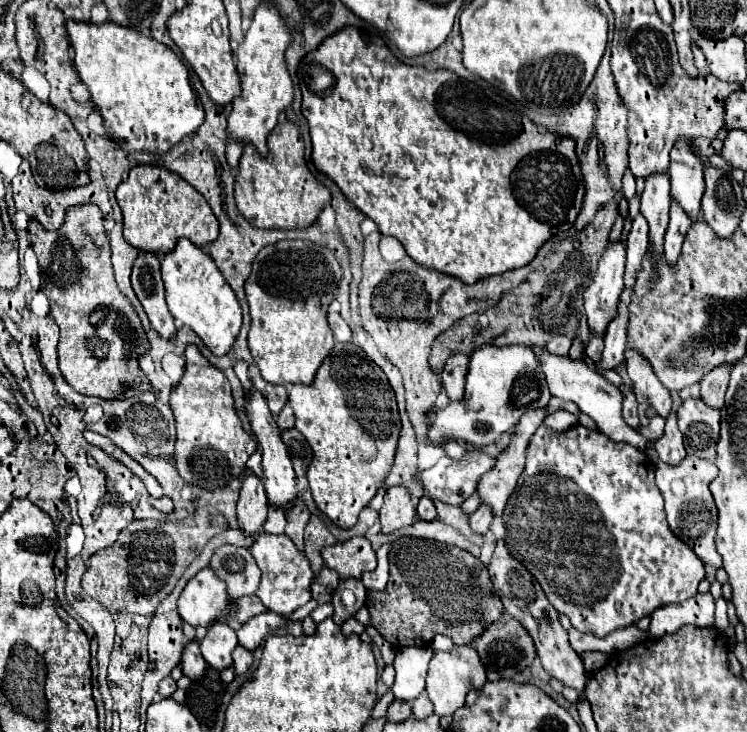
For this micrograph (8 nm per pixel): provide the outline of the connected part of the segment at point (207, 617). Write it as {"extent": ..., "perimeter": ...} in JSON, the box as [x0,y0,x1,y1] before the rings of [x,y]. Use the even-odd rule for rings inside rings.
{"extent":[178,567,230,627],"perimeter":[[[206,567],[198,571],[184,587],[178,599],[178,613],[192,627],[208,625],[226,615],[230,601],[226,583]]]}

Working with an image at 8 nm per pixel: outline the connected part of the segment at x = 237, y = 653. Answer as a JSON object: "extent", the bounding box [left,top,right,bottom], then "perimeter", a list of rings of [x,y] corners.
{"extent":[234,645,254,675],"perimeter":[[[238,645],[234,649],[234,671],[236,671],[236,675],[242,675],[252,665],[252,661],[254,661],[252,659],[252,651],[248,651],[242,645]]]}

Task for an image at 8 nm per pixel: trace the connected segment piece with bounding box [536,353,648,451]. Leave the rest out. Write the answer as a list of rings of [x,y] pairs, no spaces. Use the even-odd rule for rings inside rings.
[[[538,353],[536,357],[538,357],[538,363],[542,365],[550,393],[554,397],[576,403],[580,407],[580,411],[590,415],[596,421],[598,429],[602,433],[606,433],[610,439],[624,441],[624,443],[630,443],[630,445],[646,451],[648,441],[642,435],[638,435],[634,429],[630,429],[622,419],[622,393],[616,385],[610,385],[602,375],[598,375],[594,369],[586,367],[586,363],[582,359],[572,361],[570,357],[558,357],[552,353]]]

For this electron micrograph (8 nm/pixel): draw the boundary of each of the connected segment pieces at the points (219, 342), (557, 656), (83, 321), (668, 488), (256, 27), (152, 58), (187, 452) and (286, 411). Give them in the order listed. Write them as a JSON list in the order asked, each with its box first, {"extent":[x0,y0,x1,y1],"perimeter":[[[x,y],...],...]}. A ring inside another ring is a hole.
[{"extent":[162,239,242,355],"perimeter":[[[180,239],[174,251],[162,259],[162,279],[166,285],[166,303],[172,317],[188,325],[214,355],[226,355],[238,337],[242,311],[234,291],[228,287],[210,255],[192,245],[188,239]]]},{"extent":[486,539,586,695],"perimeter":[[[504,539],[496,541],[496,551],[494,551],[492,559],[486,563],[486,569],[490,573],[490,579],[494,583],[496,593],[500,595],[500,599],[504,603],[504,609],[510,613],[512,619],[520,621],[522,627],[534,639],[536,653],[542,661],[542,667],[552,677],[560,679],[566,687],[574,687],[582,695],[582,689],[584,689],[584,683],[586,683],[586,669],[584,669],[584,663],[582,663],[580,655],[570,647],[568,633],[558,621],[558,611],[550,605],[550,601],[546,601],[546,593],[542,593],[542,587],[538,585],[534,575],[510,555]]]},{"extent":[28,205,148,399],"perimeter":[[[76,205],[66,211],[62,229],[48,231],[30,219],[28,233],[32,235],[32,249],[38,255],[44,281],[40,289],[48,295],[50,315],[60,327],[60,373],[78,393],[108,399],[134,383],[148,381],[138,367],[138,357],[148,349],[148,341],[134,307],[116,287],[102,219],[98,205]],[[92,313],[104,313],[104,321],[92,323]]]},{"extent":[656,457,722,567],"perimeter":[[[686,457],[680,465],[666,465],[664,461],[656,463],[656,485],[662,491],[662,497],[666,501],[666,515],[668,525],[672,533],[684,541],[702,563],[712,567],[722,567],[722,559],[714,549],[714,535],[716,535],[716,505],[712,499],[712,493],[708,489],[708,483],[718,475],[718,467],[706,459],[698,457]]]},{"extent":[228,5,292,157],"perimeter":[[[260,5],[252,17],[252,25],[240,43],[238,55],[238,75],[242,83],[242,95],[232,101],[232,111],[228,115],[228,137],[242,143],[254,145],[260,155],[266,157],[268,145],[266,137],[276,127],[280,113],[292,103],[292,79],[284,63],[284,49],[290,43],[290,31],[282,21],[280,13],[272,5]]]},{"extent":[66,19,204,155],"perimeter":[[[68,19],[66,31],[70,37],[70,45],[76,53],[74,67],[78,71],[78,77],[88,87],[92,103],[96,105],[96,111],[102,115],[104,127],[110,131],[112,143],[116,143],[120,149],[160,155],[202,125],[204,109],[190,87],[188,69],[166,45],[160,45],[152,37],[146,37],[130,27],[114,25],[110,21],[96,25]]]},{"extent":[170,345,256,491],"perimeter":[[[188,345],[184,355],[186,355],[186,371],[184,371],[178,387],[170,393],[170,407],[176,417],[176,447],[174,447],[176,469],[186,483],[198,485],[200,489],[206,489],[206,491],[222,489],[232,479],[242,475],[248,457],[256,451],[256,441],[242,429],[242,423],[234,409],[228,379],[212,363],[208,363],[202,357],[202,353],[196,345]]]},{"extent":[278,405,294,429],"perimeter":[[[288,405],[278,415],[278,427],[280,429],[292,429],[294,427],[294,413],[292,413],[292,409]]]}]

